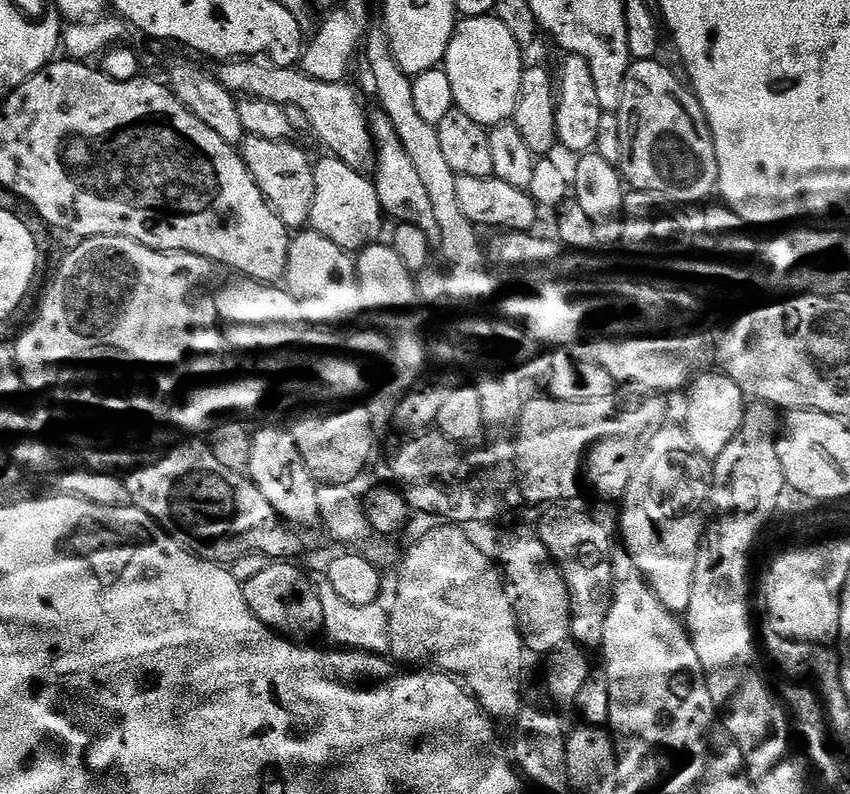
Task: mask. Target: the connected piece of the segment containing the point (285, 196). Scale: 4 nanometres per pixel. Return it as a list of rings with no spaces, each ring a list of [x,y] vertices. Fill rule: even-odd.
[[[245,135],[238,145],[240,157],[250,170],[254,182],[270,202],[274,214],[290,230],[300,230],[310,221],[310,210],[314,206],[314,167],[313,157],[308,157],[291,139],[271,140],[261,136]]]

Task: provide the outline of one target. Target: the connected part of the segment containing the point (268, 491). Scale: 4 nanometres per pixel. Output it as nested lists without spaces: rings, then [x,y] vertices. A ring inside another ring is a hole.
[[[287,427],[260,428],[252,432],[252,450],[247,475],[256,483],[258,490],[262,490],[266,502],[270,502],[270,506],[274,506],[276,513],[289,525],[304,529],[311,524],[320,524],[318,481],[305,466],[302,454]]]

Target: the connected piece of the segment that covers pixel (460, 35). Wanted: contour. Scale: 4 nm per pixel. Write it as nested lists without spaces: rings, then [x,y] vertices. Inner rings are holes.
[[[495,14],[461,19],[450,38],[442,65],[450,78],[450,90],[454,90],[455,107],[485,126],[511,121],[526,67],[526,59],[520,52],[523,52],[521,44]]]

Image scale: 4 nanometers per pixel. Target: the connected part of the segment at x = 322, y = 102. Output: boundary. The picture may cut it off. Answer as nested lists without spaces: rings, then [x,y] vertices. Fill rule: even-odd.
[[[232,58],[221,64],[224,65],[218,71],[218,78],[233,94],[255,100],[269,100],[275,104],[302,106],[310,132],[328,147],[327,151],[331,155],[337,156],[351,168],[364,170],[367,164],[369,167],[374,156],[370,116],[367,111],[364,113],[364,104],[359,94],[348,82],[322,81],[299,67],[287,68],[260,58]]]

